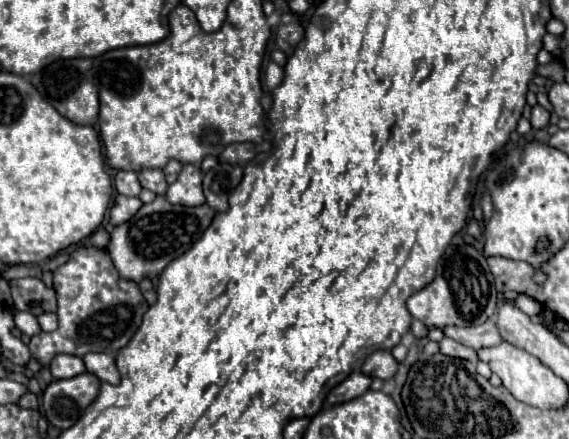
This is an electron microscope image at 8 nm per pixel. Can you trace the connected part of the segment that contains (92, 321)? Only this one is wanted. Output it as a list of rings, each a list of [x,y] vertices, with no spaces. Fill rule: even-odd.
[[[78,246],[74,252],[70,252],[68,262],[58,266],[52,276],[58,300],[58,328],[54,332],[40,332],[30,340],[30,354],[40,364],[48,366],[56,354],[116,354],[140,328],[148,302],[134,280],[124,280],[118,276],[106,248]]]

